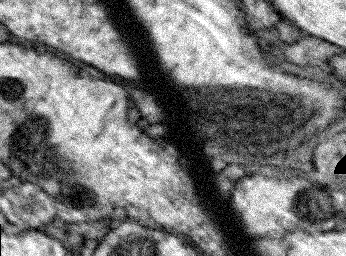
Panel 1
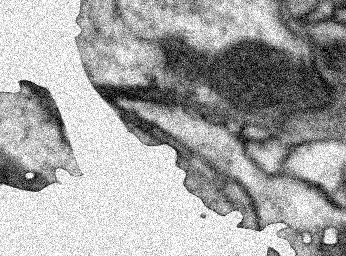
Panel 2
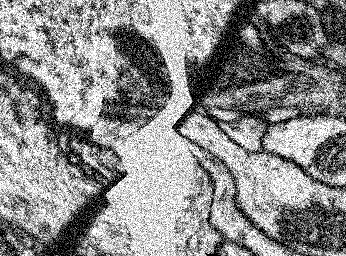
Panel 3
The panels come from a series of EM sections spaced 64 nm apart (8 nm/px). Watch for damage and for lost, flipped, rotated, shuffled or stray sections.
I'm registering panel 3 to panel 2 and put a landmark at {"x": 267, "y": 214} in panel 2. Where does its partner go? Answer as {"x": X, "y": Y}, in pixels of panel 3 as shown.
{"x": 247, "y": 191}

